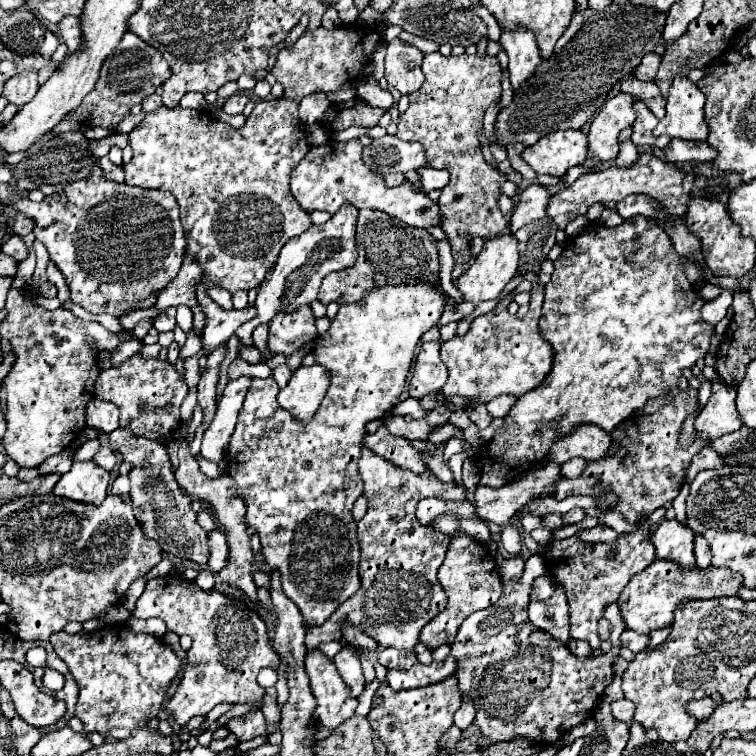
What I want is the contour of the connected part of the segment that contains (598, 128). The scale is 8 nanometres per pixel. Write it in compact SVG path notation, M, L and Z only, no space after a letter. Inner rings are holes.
M616 94L608 98L602 110L594 116L590 130L588 130L588 152L598 162L610 162L618 154L618 134L620 130L628 128L636 112L632 110L632 96L630 94Z

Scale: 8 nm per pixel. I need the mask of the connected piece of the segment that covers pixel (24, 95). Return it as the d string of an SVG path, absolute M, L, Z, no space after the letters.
M24 72L24 76L12 76L12 80L6 80L2 96L10 104L22 106L22 104L32 100L36 90L38 90L38 76L36 76L36 72Z

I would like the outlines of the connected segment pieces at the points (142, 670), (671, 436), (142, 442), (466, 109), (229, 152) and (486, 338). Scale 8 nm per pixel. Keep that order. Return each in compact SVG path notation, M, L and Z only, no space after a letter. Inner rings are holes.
M122 624L104 626L96 632L58 632L50 638L54 652L72 672L80 696L76 716L84 724L84 732L98 732L112 738L128 738L138 726L146 726L148 718L156 718L170 682L180 670L180 660L168 644L150 634L134 634Z
M688 388L684 392L678 392L678 396L670 404L662 406L658 412L624 420L624 424L610 432L612 442L620 444L620 448L612 456L604 456L604 460L586 462L582 474L574 480L562 476L560 482L554 484L554 498L564 500L572 494L600 496L600 492L616 492L616 496L620 496L620 504L616 504L614 512L622 514L624 520L630 524L650 516L666 502L672 502L686 480L686 470L692 456L706 446L704 436L696 436L690 448L678 446L680 426L684 418L696 410L696 394L696 390Z
M116 428L108 434L110 446L118 450L124 462L132 464L128 474L130 478L130 498L134 504L134 516L144 526L144 536L156 540L164 552L174 554L178 558L194 560L198 564L208 562L208 540L206 530L198 526L196 512L190 508L192 498L186 496L178 482L174 480L174 468L168 456L168 450L158 440L148 440L144 436L136 436L128 432L128 428Z
M432 52L424 54L422 72L426 80L416 92L412 92L410 106L400 116L396 136L400 140L420 142L424 146L428 166L450 172L450 182L442 188L438 204L444 214L442 230L450 238L452 256L462 264L470 260L466 236L468 240L474 236L490 240L500 236L508 226L498 208L498 198L502 194L500 186L508 180L508 176L484 160L480 146L484 112L494 106L502 94L502 70L494 56L442 56L440 52Z
M274 98L274 102L256 102L246 124L238 132L228 124L222 124L220 120L208 118L202 110L160 106L158 110L146 114L142 124L130 132L130 146L134 150L134 158L124 164L126 184L164 190L178 200L180 220L186 232L186 256L198 260L202 268L202 278L196 284L196 300L206 315L206 326L200 338L206 356L210 356L234 334L240 324L256 316L256 308L246 306L242 310L222 310L207 295L206 290L212 286L220 286L234 294L236 290L256 288L276 262L280 248L290 238L300 236L312 224L308 212L298 206L288 188L290 172L310 150L304 126L298 122L298 104L286 98Z
M532 286L530 310L524 318L508 314L508 306L514 300L515 293L510 293L500 300L500 304L484 316L472 320L472 328L466 336L444 342L440 348L442 362L448 368L448 382L442 388L442 394L460 394L470 396L476 402L490 402L494 396L512 394L516 398L540 386L544 376L548 376L554 360L552 344L540 336L538 320L542 308L544 286Z

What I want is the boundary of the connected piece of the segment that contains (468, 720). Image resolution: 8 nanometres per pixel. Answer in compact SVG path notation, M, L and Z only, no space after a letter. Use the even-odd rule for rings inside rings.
M464 696L464 698L462 698L462 706L460 706L458 712L454 714L454 724L456 724L460 730L466 730L466 728L472 724L474 714L476 714L476 710L474 710L474 706L472 706L472 700Z

